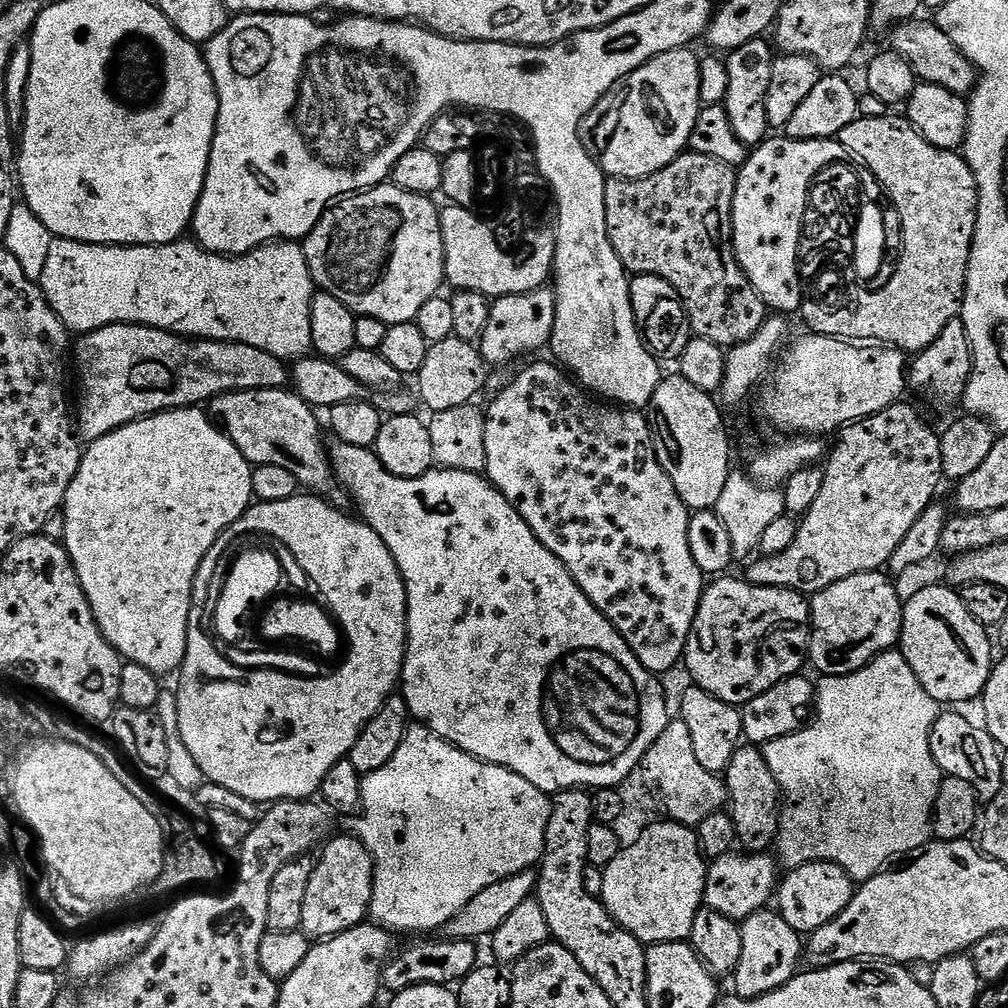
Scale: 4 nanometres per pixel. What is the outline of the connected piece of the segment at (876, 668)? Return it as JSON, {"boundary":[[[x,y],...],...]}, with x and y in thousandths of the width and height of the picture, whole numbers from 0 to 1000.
{"boundary":[[[892,645],[876,647],[875,650],[868,651],[859,662],[851,664],[850,667],[844,667],[838,671],[816,672],[810,679],[810,697],[804,717],[793,726],[784,728],[780,732],[772,732],[768,736],[757,739],[756,742],[758,756],[763,761],[763,768],[769,774],[769,780],[776,791],[776,797],[772,802],[772,820],[769,822],[770,833],[768,825],[768,841],[770,837],[771,845],[769,848],[773,856],[782,857],[781,860],[787,862],[804,853],[818,853],[839,861],[841,868],[846,871],[852,870],[853,861],[857,864],[858,870],[863,870],[869,868],[882,855],[898,849],[903,843],[911,843],[911,839],[920,837],[923,832],[921,824],[925,799],[930,786],[935,781],[934,764],[923,748],[923,724],[933,711],[934,705],[934,699],[930,698],[927,692],[923,692],[919,685],[915,685],[915,677],[911,677],[907,665],[903,665],[903,657],[899,657],[896,647]]]}

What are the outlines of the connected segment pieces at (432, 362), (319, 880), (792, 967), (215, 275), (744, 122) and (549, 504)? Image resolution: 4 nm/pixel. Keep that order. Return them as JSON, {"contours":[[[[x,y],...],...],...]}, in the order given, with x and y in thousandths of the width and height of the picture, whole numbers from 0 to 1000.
{"contours":[[[[441,332],[441,337],[426,340],[423,359],[412,374],[417,384],[417,397],[426,405],[426,410],[449,407],[450,404],[462,404],[472,396],[471,393],[484,381],[486,362],[478,355],[475,344],[467,337]]],[[[337,829],[329,833],[317,845],[317,854],[309,858],[306,866],[306,878],[304,879],[304,891],[300,895],[300,915],[298,921],[303,929],[313,931],[314,934],[325,932],[326,929],[334,929],[348,921],[362,916],[369,900],[369,859],[365,852],[365,846],[361,844],[356,832],[347,833],[343,829]]],[[[761,901],[754,902],[735,914],[736,950],[726,968],[729,987],[738,992],[759,988],[774,981],[780,974],[791,967],[792,950],[797,947],[798,937],[795,928],[790,925],[774,908],[773,904]]],[[[187,236],[174,238],[171,242],[82,242],[76,238],[53,237],[50,252],[47,253],[46,264],[38,279],[40,287],[48,302],[58,312],[60,318],[67,324],[68,330],[82,331],[104,325],[110,321],[143,321],[146,325],[159,325],[162,329],[174,329],[175,332],[196,337],[220,337],[223,341],[243,341],[256,343],[264,351],[272,351],[280,358],[293,359],[303,356],[311,348],[308,331],[308,304],[312,293],[312,283],[308,264],[304,260],[301,245],[294,240],[271,240],[245,250],[243,254],[217,254],[211,250],[203,250],[197,242]]],[[[758,38],[744,41],[732,49],[723,51],[720,56],[724,85],[720,89],[717,105],[724,117],[724,125],[728,125],[728,133],[743,145],[753,145],[764,135],[760,117],[760,89],[764,89],[768,48],[760,41]]],[[[551,360],[528,361],[520,366],[494,393],[488,397],[488,402],[482,405],[480,414],[481,442],[482,442],[482,472],[488,481],[494,485],[518,510],[518,514],[530,526],[534,538],[546,546],[565,565],[569,577],[585,593],[585,597],[598,609],[613,625],[615,632],[623,638],[625,645],[637,657],[642,667],[656,669],[663,667],[670,659],[676,658],[679,643],[683,639],[683,630],[694,600],[694,594],[700,582],[700,572],[692,565],[692,558],[688,558],[688,550],[685,550],[683,537],[683,513],[685,505],[673,494],[669,486],[669,478],[657,466],[651,453],[651,438],[649,426],[644,414],[635,407],[620,407],[615,403],[604,403],[599,399],[592,399],[561,366]]]]}

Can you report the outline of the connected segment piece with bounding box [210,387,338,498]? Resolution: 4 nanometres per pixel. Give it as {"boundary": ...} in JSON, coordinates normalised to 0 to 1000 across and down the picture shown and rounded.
{"boundary":[[[285,384],[273,385],[272,387],[256,387],[255,389],[225,389],[214,393],[208,398],[208,413],[220,426],[222,432],[236,442],[236,446],[246,455],[247,460],[253,462],[280,462],[292,470],[295,481],[302,480],[307,489],[318,494],[328,493],[329,487],[334,487],[335,477],[333,469],[329,467],[329,457],[326,445],[321,444],[321,437],[317,434],[317,421],[313,418],[314,410],[309,401],[304,400],[293,388]]]}

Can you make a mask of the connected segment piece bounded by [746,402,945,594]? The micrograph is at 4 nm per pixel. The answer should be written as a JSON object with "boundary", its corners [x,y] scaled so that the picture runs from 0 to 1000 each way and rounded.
{"boundary":[[[897,400],[884,401],[879,407],[875,407],[871,411],[860,413],[858,417],[850,417],[848,421],[833,426],[828,434],[828,437],[830,436],[829,441],[826,444],[824,441],[819,452],[819,459],[816,461],[815,487],[812,489],[808,502],[804,502],[802,509],[793,517],[788,538],[784,538],[784,543],[776,546],[776,550],[747,555],[741,561],[743,563],[740,574],[743,579],[751,583],[783,583],[785,587],[809,589],[819,585],[827,577],[835,577],[835,573],[843,573],[847,569],[855,569],[856,567],[872,567],[880,561],[881,556],[887,550],[887,546],[891,546],[891,538],[895,538],[895,534],[899,534],[903,522],[907,522],[907,518],[911,518],[911,514],[915,514],[915,506],[919,506],[930,495],[929,487],[933,484],[933,476],[938,475],[935,466],[935,442],[931,429],[928,429],[903,402]]]}

